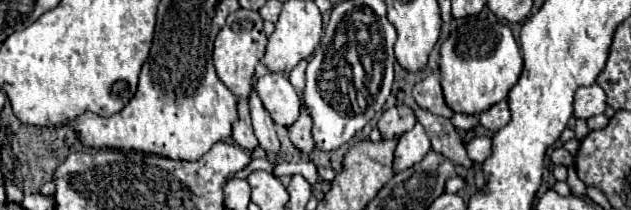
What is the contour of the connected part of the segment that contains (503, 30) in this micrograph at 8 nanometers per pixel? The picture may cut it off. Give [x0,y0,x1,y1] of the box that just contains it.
[441,18,523,116]

